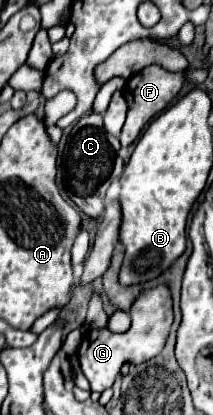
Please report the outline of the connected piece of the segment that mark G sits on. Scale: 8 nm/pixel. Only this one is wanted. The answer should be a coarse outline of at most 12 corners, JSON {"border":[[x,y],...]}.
{"border":[[170,290],[144,292],[124,334],[86,330],[78,360],[92,392],[124,362],[156,356],[172,324]]}

